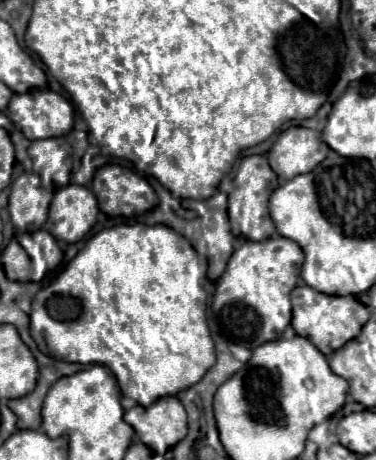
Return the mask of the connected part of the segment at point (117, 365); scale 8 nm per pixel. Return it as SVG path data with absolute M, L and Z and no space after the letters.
M136 223L104 229L48 287L38 291L30 313L31 336L39 349L55 359L110 367L122 395L152 405L158 397L176 395L198 383L214 365L214 343L206 325L206 267L208 261L170 227Z

